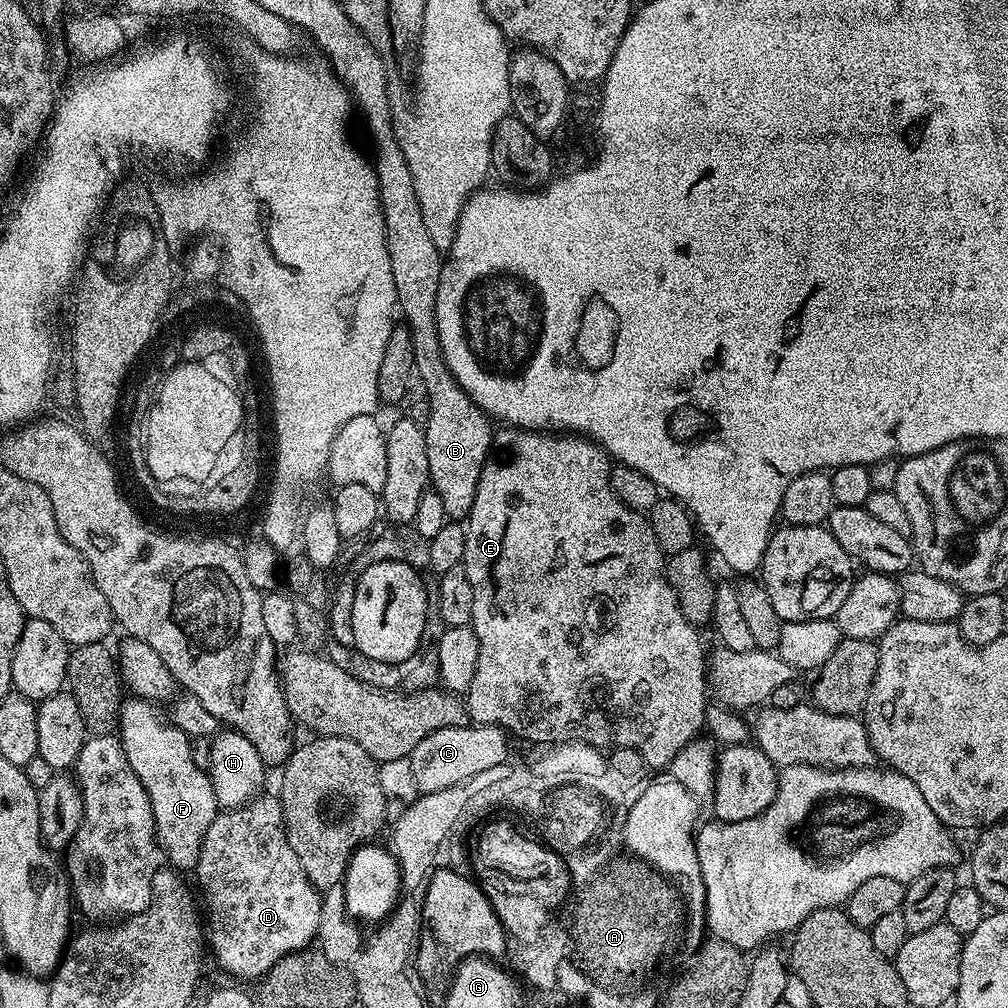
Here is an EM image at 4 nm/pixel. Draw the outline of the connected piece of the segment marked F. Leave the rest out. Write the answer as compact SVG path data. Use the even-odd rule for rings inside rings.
M128 698L120 706L120 727L118 735L120 745L126 754L126 762L138 774L138 782L146 786L146 794L150 794L150 810L154 810L154 830L156 841L160 843L160 851L164 859L173 869L195 869L200 860L200 847L206 838L206 830L210 830L210 822L218 814L218 805L214 798L214 786L205 769L194 762L192 740L189 735L177 728L171 719L160 717L160 712L151 700Z

